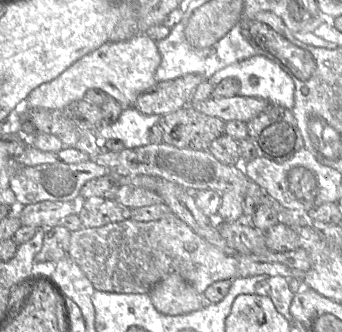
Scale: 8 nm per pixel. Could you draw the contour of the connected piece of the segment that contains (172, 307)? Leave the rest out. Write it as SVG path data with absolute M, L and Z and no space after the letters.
M178 274L165 277L148 294L160 313L171 316L188 314L212 304Z

